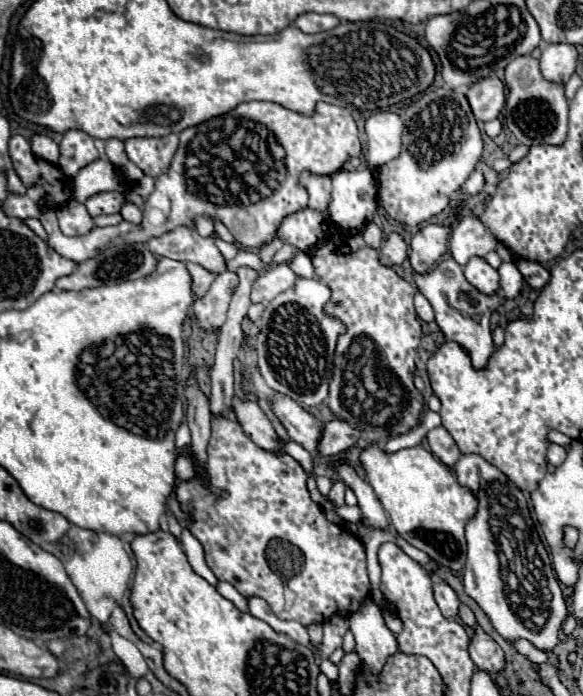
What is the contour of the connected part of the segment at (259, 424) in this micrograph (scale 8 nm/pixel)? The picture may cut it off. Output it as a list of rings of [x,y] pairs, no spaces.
[[[233,398],[233,410],[245,430],[245,434],[267,452],[283,452],[283,442],[279,440],[273,424],[263,414],[263,410],[255,402],[247,402],[241,398]]]

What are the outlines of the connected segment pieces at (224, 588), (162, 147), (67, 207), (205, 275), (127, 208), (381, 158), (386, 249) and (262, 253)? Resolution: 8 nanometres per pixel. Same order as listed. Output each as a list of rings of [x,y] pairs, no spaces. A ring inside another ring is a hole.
[[[219,582],[219,584],[217,584],[217,590],[219,590],[227,600],[231,600],[241,612],[247,612],[247,610],[249,610],[249,602],[247,602],[229,582]]]
[[[169,134],[165,138],[131,138],[125,140],[125,152],[131,162],[135,162],[147,176],[161,176],[169,170],[171,160],[177,152],[179,138]]]
[[[69,200],[61,208],[57,208],[57,218],[59,218],[61,232],[67,236],[87,234],[93,228],[93,220],[91,220],[85,204],[81,204],[81,202]]]
[[[189,264],[189,272],[191,272],[191,290],[197,298],[201,298],[209,290],[215,276],[197,264]]]
[[[123,202],[123,208],[121,208],[121,216],[127,220],[127,222],[133,222],[133,224],[137,224],[137,222],[141,222],[141,208],[137,206],[137,204],[133,204],[133,202]]]
[[[377,112],[365,122],[367,132],[367,162],[371,170],[395,160],[401,154],[403,122],[395,112]]]
[[[391,234],[379,252],[379,260],[383,266],[401,266],[403,260],[407,258],[407,246],[399,234]]]
[[[275,238],[275,240],[271,240],[269,244],[261,246],[261,248],[257,250],[257,256],[261,258],[261,262],[263,262],[265,266],[269,266],[269,264],[273,262],[273,256],[275,256],[275,252],[277,252],[281,246],[283,246],[283,244],[281,244],[281,240],[279,240],[279,238]]]

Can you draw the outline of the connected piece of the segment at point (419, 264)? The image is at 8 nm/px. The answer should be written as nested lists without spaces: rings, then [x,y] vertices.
[[[425,224],[411,240],[411,266],[415,272],[427,272],[435,266],[441,256],[447,254],[449,244],[449,228],[439,224]]]

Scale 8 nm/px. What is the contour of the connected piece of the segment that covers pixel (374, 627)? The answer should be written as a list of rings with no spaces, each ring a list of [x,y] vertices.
[[[367,598],[357,614],[349,616],[349,628],[357,642],[361,670],[379,676],[387,660],[397,652],[397,640],[381,618],[381,608]]]

